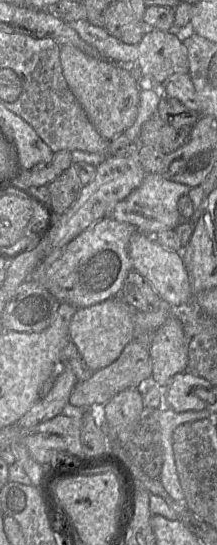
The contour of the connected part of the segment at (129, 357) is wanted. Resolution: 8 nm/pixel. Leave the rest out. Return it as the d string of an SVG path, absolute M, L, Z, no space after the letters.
M130 342L119 358L106 368L95 371L90 379L78 382L71 392L69 404L78 408L89 408L94 404L105 405L118 393L137 386L152 377L152 363L149 347L138 342Z

